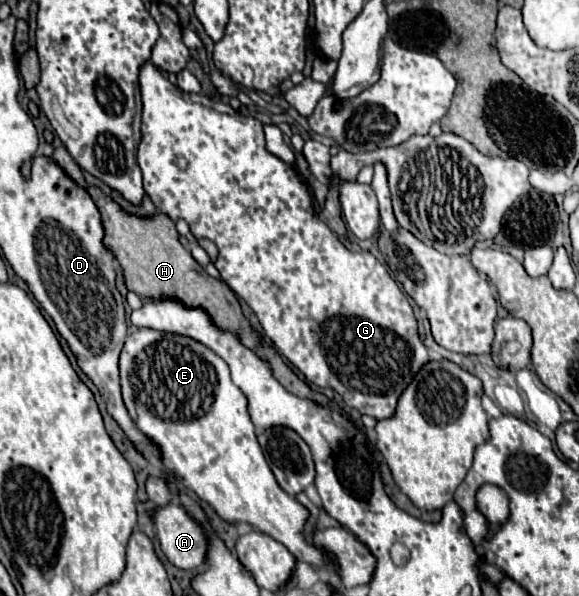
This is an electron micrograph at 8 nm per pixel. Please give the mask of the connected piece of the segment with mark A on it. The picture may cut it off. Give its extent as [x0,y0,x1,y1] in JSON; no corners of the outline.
[155,502,209,570]

